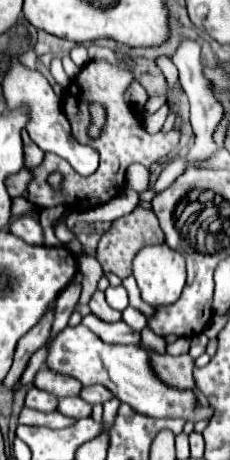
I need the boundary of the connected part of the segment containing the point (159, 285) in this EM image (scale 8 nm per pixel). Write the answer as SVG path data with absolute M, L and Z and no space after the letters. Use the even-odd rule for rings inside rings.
M165 242L141 248L133 258L133 276L147 304L173 304L185 286L185 258Z

